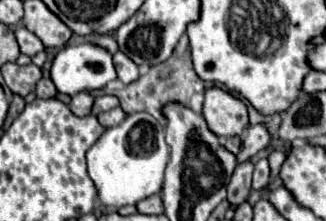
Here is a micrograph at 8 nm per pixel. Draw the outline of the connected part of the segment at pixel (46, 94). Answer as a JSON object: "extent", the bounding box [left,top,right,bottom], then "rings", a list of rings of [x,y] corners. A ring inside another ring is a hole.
{"extent":[36,75,56,99],"rings":[[[44,75],[44,77],[36,83],[36,97],[40,97],[40,99],[50,99],[50,97],[54,97],[54,95],[56,95],[54,83],[50,81],[48,75]]]}

